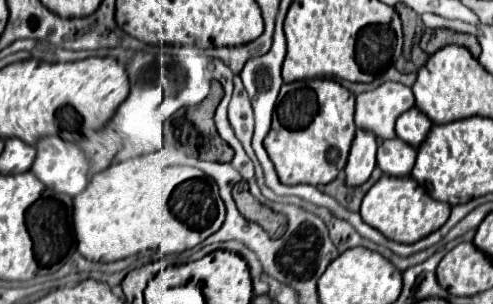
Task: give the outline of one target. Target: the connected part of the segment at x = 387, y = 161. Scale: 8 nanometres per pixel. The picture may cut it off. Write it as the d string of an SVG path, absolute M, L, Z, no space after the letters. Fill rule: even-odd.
M393 138L393 140L379 140L377 150L377 168L383 170L387 176L409 176L409 170L415 164L415 148L407 142Z

